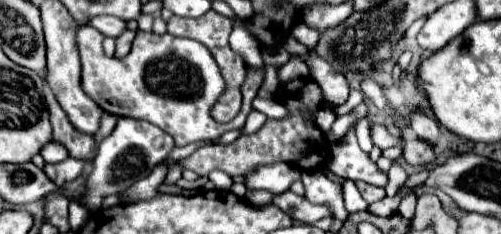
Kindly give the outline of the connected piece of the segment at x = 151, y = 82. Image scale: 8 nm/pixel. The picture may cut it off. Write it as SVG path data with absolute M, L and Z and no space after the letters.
M79 26L77 50L81 58L81 88L97 106L115 116L131 116L159 126L175 138L175 146L187 146L207 138L215 140L227 130L241 130L251 112L251 100L263 82L263 70L251 68L241 86L243 104L239 114L231 122L221 124L211 116L211 108L223 94L225 80L211 52L197 40L139 30L127 56L109 58L103 52L103 34L91 26Z

